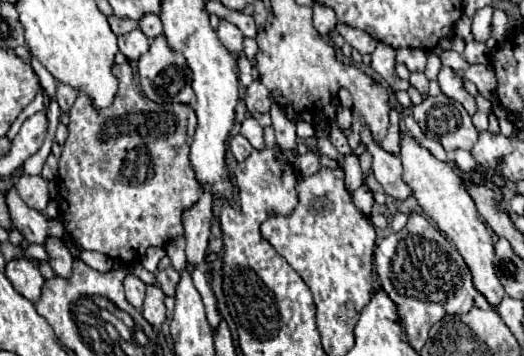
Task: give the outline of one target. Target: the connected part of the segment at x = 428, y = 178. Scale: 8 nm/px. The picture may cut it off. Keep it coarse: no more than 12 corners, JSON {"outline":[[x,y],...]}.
{"outline":[[401,134],[403,180],[491,306],[493,240],[449,162]]}

